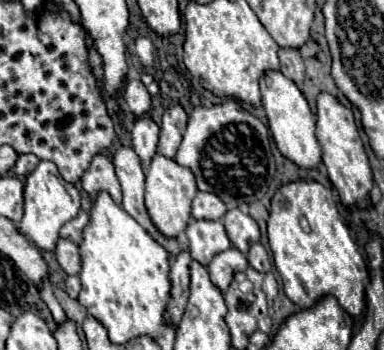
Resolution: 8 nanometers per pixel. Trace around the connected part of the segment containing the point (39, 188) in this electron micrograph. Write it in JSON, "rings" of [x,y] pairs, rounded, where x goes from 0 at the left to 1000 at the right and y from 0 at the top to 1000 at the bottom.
{"rings":[[[107,469],[70,503],[60,566],[65,566],[65,611],[60,611],[55,634],[44,640],[49,663],[60,674],[70,674],[76,686],[86,686],[107,714],[133,720],[154,680],[154,651],[201,617],[201,589],[190,583],[185,560],[174,554],[164,520],[148,503],[138,503],[133,491],[122,491]]]}

